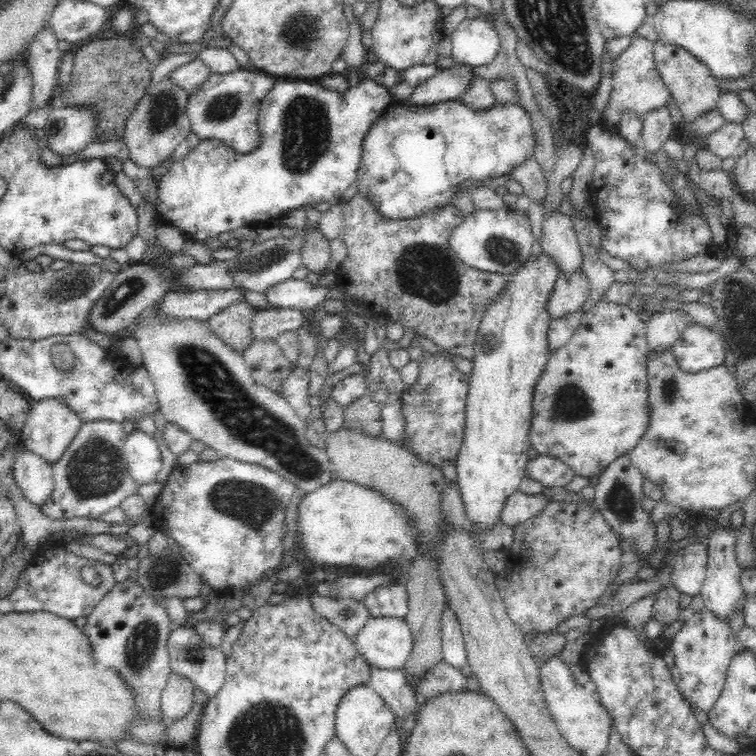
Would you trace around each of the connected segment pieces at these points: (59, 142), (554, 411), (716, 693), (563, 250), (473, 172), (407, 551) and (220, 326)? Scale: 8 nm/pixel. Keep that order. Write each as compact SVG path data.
M53 105L45 124L47 147L58 156L77 153L94 141L95 114L92 109Z
M600 300L594 304L583 316L576 333L568 340L566 346L558 348L551 353L546 369L539 378L538 385L534 387L534 396L532 396L532 416L530 418L530 437L531 447L538 451L539 455L548 455L559 458L566 463L574 476L584 476L591 478L598 476L606 465L614 462L620 455L630 453L642 439L650 422L650 407L648 407L648 384L647 384L647 356L649 349L647 348L647 331L644 322L642 322L639 314L630 310L628 305L614 304Z
M704 608L693 613L671 638L669 654L674 656L674 667L669 667L670 675L692 708L698 707L707 713L716 704L724 688L728 666L740 651L736 637L726 619Z
M556 209L542 220L541 247L544 253L558 265L560 274L579 271L582 253L570 215Z
M450 100L447 102L440 102L438 104L430 104L428 106L419 106L418 104L412 104L411 102L403 102L398 101L395 103L392 103L389 108L386 108L386 111L382 113L382 116L372 123L372 126L369 128L368 131L366 131L365 138L362 143L361 148L361 163L359 164L358 170L357 170L357 179L355 180L355 184L358 187L358 190L360 193L364 194L366 196L366 199L370 199L370 202L374 203L374 206L386 217L386 219L409 219L414 218L420 215L426 214L428 211L431 211L432 209L438 208L438 207L445 207L447 204L452 203L451 199L452 197L458 193L459 191L462 191L464 188L466 190L473 189L474 187L480 187L477 186L477 182L480 182L481 180L484 180L485 178L498 178L498 176L502 175L510 175L510 172L512 172L513 168L515 166L518 166L526 157L529 157L530 155L533 155L533 148L534 148L535 138L533 133L533 125L530 124L530 117L527 115L527 112L520 107L520 104L504 104L504 105L495 105L492 106L490 109L482 110L482 111L474 111L474 109L469 108L468 106L464 105L462 102L458 100Z
M340 477L303 496L298 504L297 525L302 542L299 558L308 559L312 566L370 569L388 560L406 566L422 549L416 541L416 523L400 503L394 503L382 491Z
M244 300L228 306L207 322L216 337L236 353L243 354L253 342L253 321L257 312L258 309Z

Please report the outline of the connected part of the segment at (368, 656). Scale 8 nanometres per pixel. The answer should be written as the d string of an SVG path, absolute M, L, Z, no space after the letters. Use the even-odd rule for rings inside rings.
M371 617L356 634L354 647L372 667L402 669L412 654L412 631L403 618Z

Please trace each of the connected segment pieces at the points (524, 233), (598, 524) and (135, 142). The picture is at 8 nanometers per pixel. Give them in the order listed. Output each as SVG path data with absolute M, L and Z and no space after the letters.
M510 208L478 210L467 216L453 228L449 234L451 251L467 266L479 271L511 275L526 262L532 254L532 236L530 221L526 213Z
M548 500L545 507L536 516L533 516L532 519L525 523L518 523L517 526L513 528L512 544L504 550L504 553L507 556L507 563L504 570L496 574L496 589L498 589L506 605L506 610L511 621L523 634L552 633L552 630L554 630L560 622L567 618L572 618L572 616L576 616L584 612L584 610L588 610L588 608L592 608L596 602L600 600L600 596L606 592L606 589L612 585L613 580L618 576L618 572L620 572L621 569L620 557L622 556L622 549L620 548L619 537L606 522L606 519L604 519L594 502L592 502L591 505L586 505L574 502Z
M170 77L146 88L137 108L126 120L122 140L127 144L129 158L138 166L152 169L164 162L188 134L191 132L191 122L187 115L189 93L193 90L184 89L174 83Z

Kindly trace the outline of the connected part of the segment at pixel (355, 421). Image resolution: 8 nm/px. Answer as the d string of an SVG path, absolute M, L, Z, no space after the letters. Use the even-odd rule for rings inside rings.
M368 394L352 400L344 409L343 426L348 430L357 430L368 437L382 437L381 408Z

